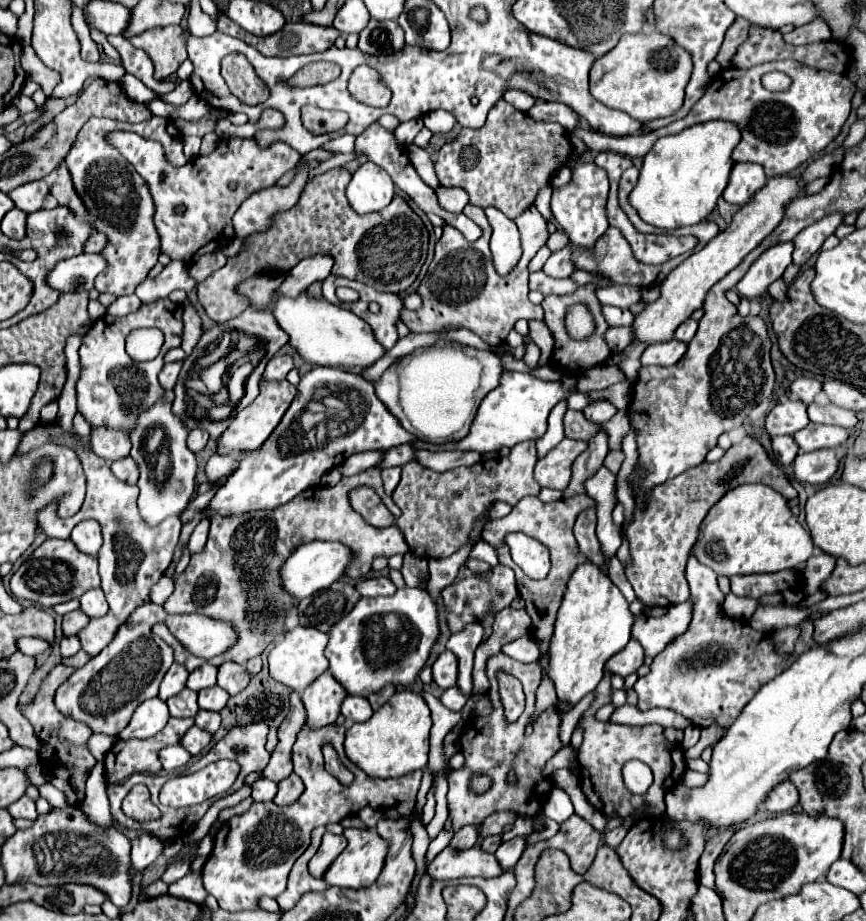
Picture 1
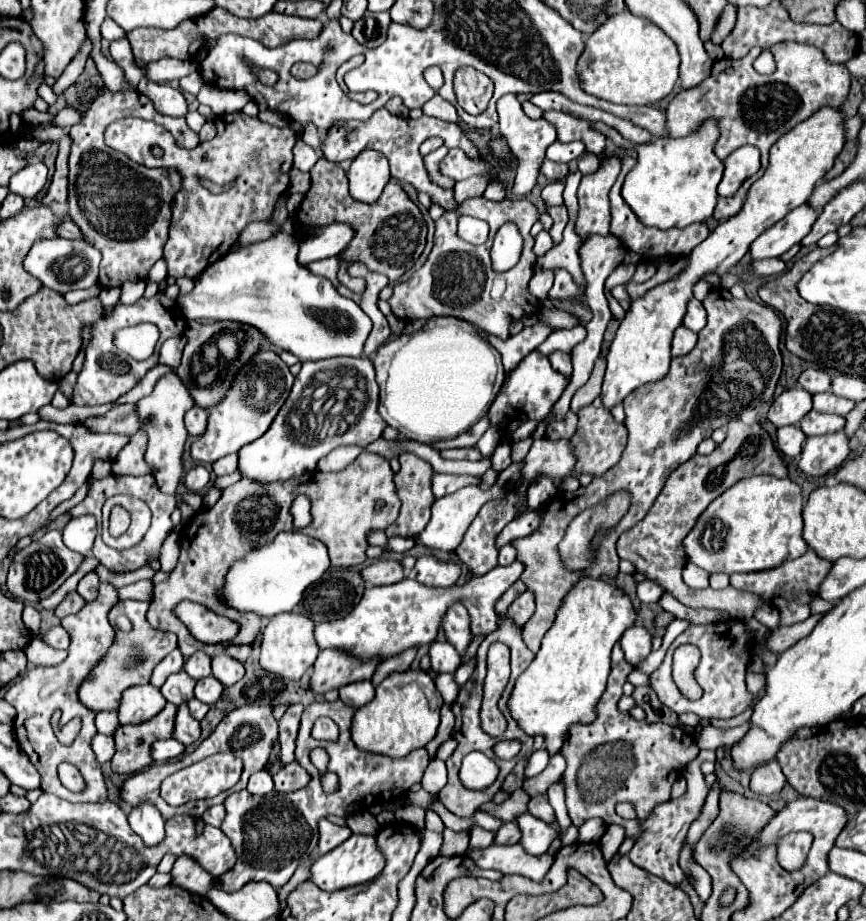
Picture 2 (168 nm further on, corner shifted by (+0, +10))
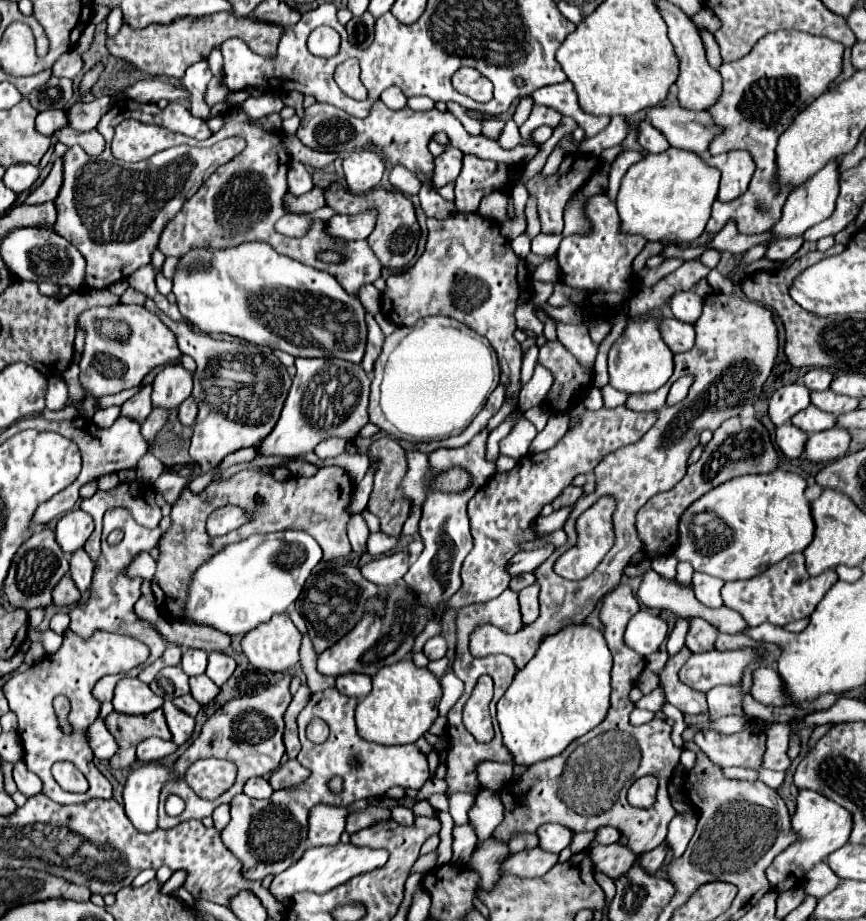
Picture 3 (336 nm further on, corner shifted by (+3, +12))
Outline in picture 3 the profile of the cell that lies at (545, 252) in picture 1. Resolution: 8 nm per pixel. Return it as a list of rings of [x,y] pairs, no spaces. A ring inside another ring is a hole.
[[[540,232],[538,236],[532,238],[532,252],[538,254],[538,256],[552,256],[556,254],[558,246],[560,246],[560,240],[562,236],[554,236],[554,234],[544,234]]]

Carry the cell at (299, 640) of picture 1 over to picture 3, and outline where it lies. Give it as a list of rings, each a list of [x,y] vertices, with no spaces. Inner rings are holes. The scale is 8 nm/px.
[[[278,614],[250,630],[242,640],[242,650],[256,668],[286,672],[300,662],[300,642],[302,634],[294,622]]]

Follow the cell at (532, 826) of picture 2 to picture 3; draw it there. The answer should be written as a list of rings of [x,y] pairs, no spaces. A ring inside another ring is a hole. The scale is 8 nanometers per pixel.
[[[542,824],[536,830],[536,834],[540,838],[540,848],[546,852],[554,852],[554,854],[570,846],[570,840],[572,840],[572,832],[562,824]]]

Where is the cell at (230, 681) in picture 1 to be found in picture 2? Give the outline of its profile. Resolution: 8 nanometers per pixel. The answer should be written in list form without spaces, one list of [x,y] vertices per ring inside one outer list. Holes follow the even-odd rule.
[[[219,654],[213,658],[211,662],[213,668],[213,676],[223,684],[223,686],[233,686],[235,682],[239,682],[245,674],[245,668],[241,662],[237,662],[235,658],[227,656],[227,654]]]

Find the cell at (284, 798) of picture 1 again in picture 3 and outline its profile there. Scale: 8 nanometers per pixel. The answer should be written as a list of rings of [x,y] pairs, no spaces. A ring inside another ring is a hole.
[[[286,760],[280,768],[276,768],[270,776],[270,784],[274,790],[282,790],[282,788],[292,788],[300,782],[304,782],[310,776],[310,770],[300,766],[298,760]]]

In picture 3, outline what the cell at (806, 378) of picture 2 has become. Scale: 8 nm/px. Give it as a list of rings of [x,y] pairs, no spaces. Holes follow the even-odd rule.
[[[812,368],[804,376],[804,384],[808,390],[826,390],[830,388],[830,382],[832,382],[832,374],[824,368]]]

